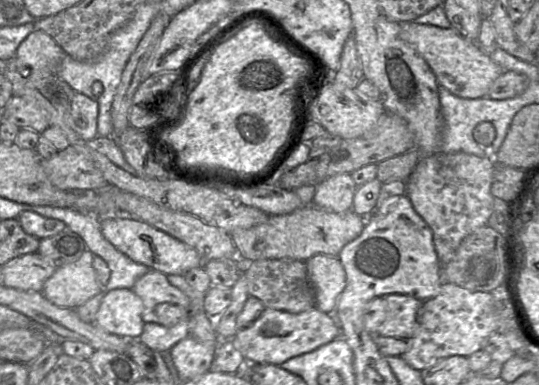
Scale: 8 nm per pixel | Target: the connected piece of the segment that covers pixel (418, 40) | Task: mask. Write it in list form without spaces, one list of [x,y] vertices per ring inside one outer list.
[[[406,22],[401,24],[400,38],[413,46],[426,61],[438,84],[458,97],[469,99],[486,97],[492,83],[502,73],[491,56],[485,53],[477,42],[463,38],[452,27],[439,28]]]

